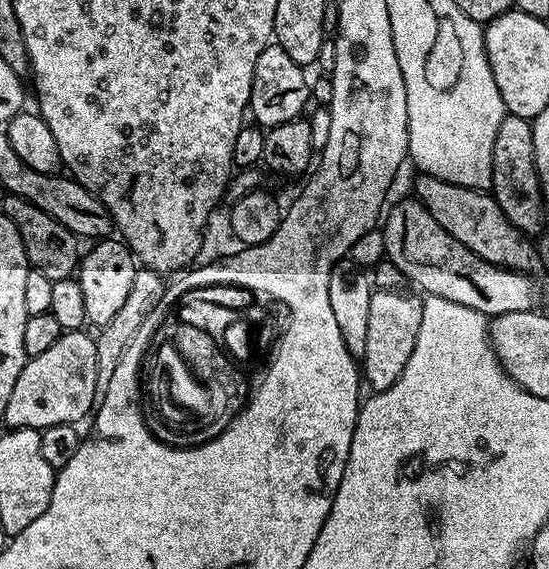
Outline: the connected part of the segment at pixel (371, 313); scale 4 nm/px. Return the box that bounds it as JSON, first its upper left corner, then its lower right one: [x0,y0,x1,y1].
[361,289,423,392]

